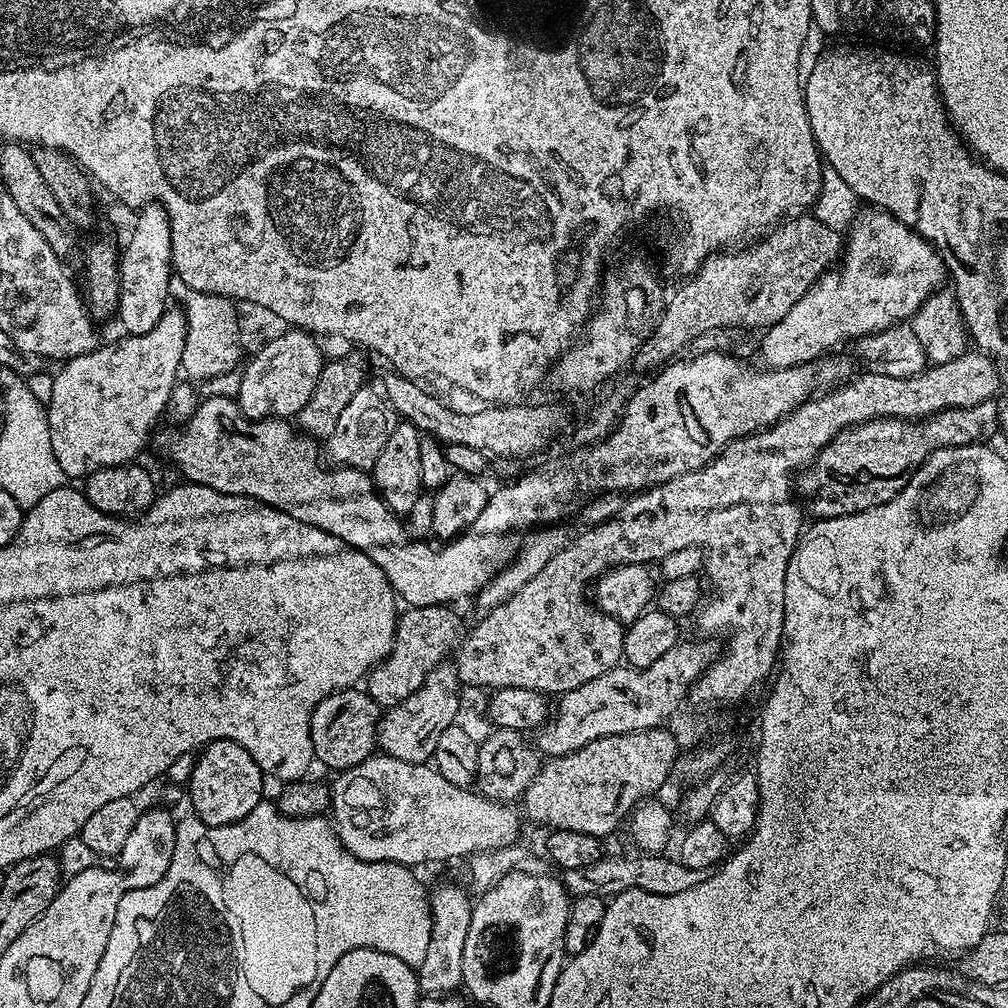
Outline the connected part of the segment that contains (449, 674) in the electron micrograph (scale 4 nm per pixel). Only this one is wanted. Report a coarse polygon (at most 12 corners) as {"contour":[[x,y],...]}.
{"contour":[[440,664],[376,731],[379,751],[429,763],[457,723],[462,685]]}

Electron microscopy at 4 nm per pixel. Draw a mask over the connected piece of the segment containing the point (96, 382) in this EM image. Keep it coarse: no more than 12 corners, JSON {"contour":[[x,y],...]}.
{"contour":[[168,306],[59,365],[46,404],[65,477],[131,464],[181,375]]}

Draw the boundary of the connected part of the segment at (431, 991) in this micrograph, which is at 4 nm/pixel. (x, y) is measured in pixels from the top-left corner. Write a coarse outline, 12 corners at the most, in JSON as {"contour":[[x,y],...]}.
{"contour":[[463,887],[429,893],[430,945],[417,969],[423,995],[463,985],[473,901]]}

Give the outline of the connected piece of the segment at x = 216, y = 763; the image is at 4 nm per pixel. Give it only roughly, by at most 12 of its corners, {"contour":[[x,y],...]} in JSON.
{"contour":[[229,740],[199,749],[195,819],[226,826],[265,799],[258,762]]}

